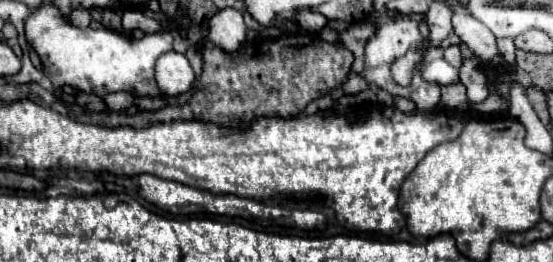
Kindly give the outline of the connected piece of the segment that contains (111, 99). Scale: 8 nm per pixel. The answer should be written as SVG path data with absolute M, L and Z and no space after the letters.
M113 92L105 96L105 102L113 112L125 112L133 104L133 100L135 98L129 92Z

